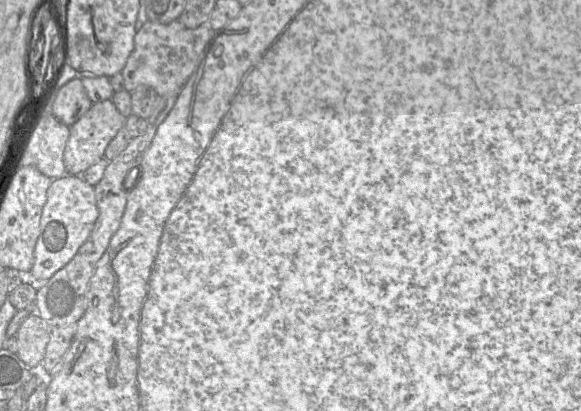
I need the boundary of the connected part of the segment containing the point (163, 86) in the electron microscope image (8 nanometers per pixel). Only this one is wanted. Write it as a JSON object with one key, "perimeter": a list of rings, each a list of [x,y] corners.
{"perimeter":[[[178,20],[169,24],[144,22],[136,32],[134,49],[121,71],[124,89],[131,93],[138,86],[149,86],[159,96],[179,94],[199,64],[215,32],[209,24],[190,29]]]}

